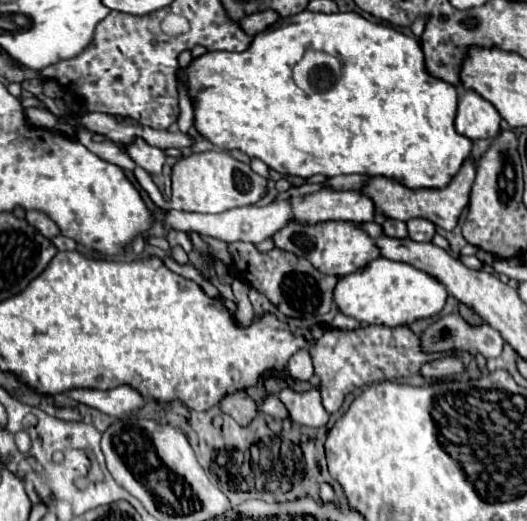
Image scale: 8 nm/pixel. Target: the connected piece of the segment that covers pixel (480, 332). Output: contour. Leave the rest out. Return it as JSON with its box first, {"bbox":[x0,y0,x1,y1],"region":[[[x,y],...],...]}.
{"bbox":[421,313,505,357],"region":[[[451,313],[427,327],[421,335],[421,343],[429,353],[467,349],[471,355],[481,353],[483,357],[497,357],[501,355],[505,341],[491,325],[483,323],[481,327],[471,327],[459,313]]]}

